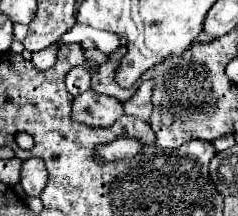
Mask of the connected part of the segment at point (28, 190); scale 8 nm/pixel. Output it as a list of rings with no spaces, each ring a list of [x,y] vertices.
[[[29,158],[21,166],[21,186],[27,196],[39,196],[47,184],[47,170],[39,158]]]

